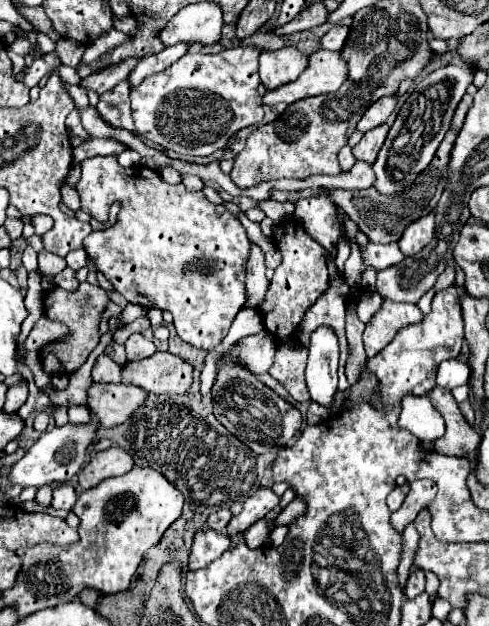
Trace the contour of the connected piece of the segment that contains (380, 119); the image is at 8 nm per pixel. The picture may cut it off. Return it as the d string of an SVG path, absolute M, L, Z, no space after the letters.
M382 97L382 99L378 99L374 105L370 105L370 109L366 109L366 113L362 115L356 131L366 133L366 131L386 123L386 119L392 115L394 107L396 107L396 97Z

